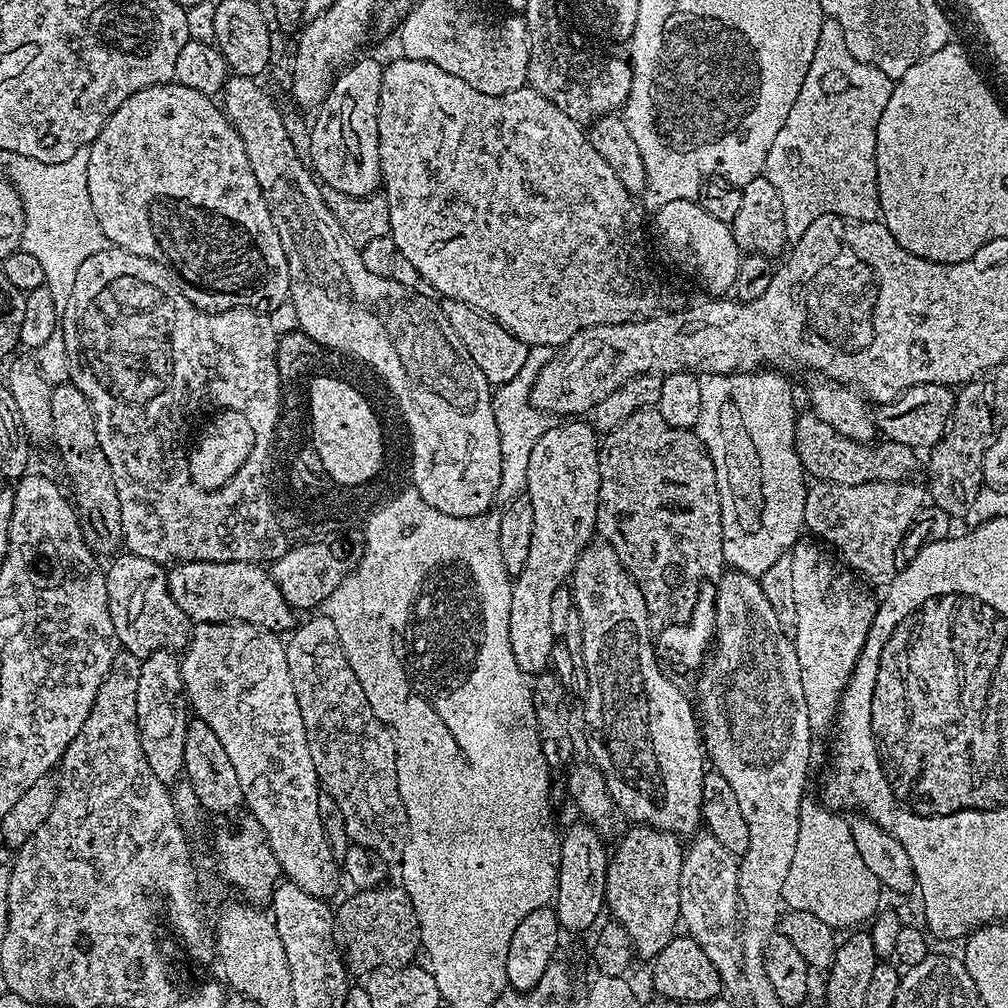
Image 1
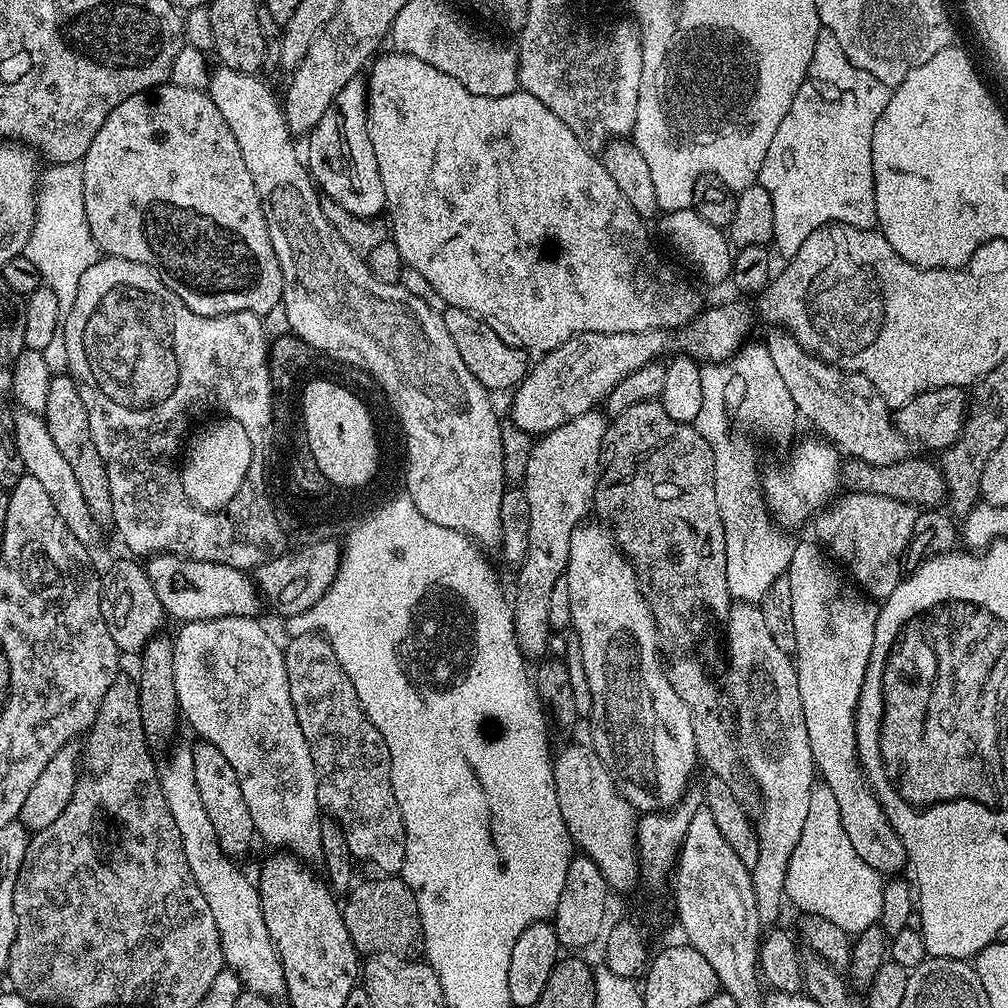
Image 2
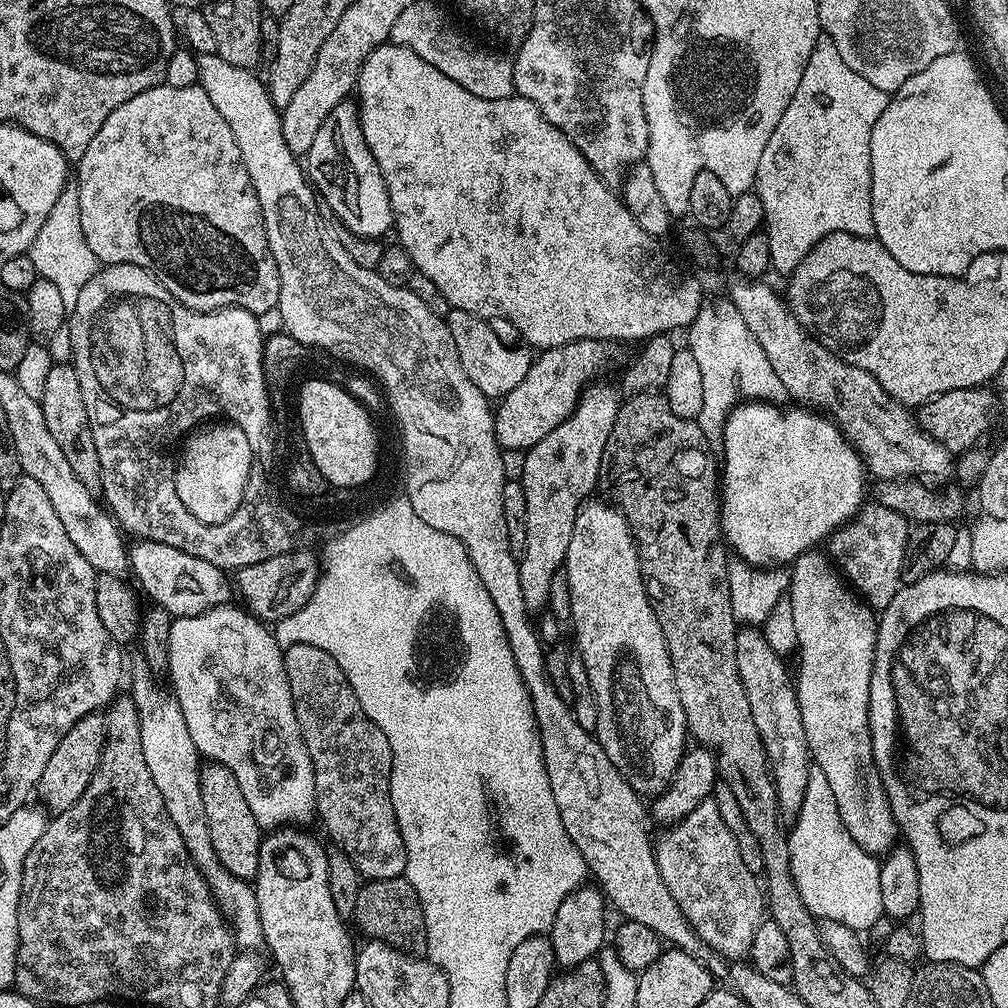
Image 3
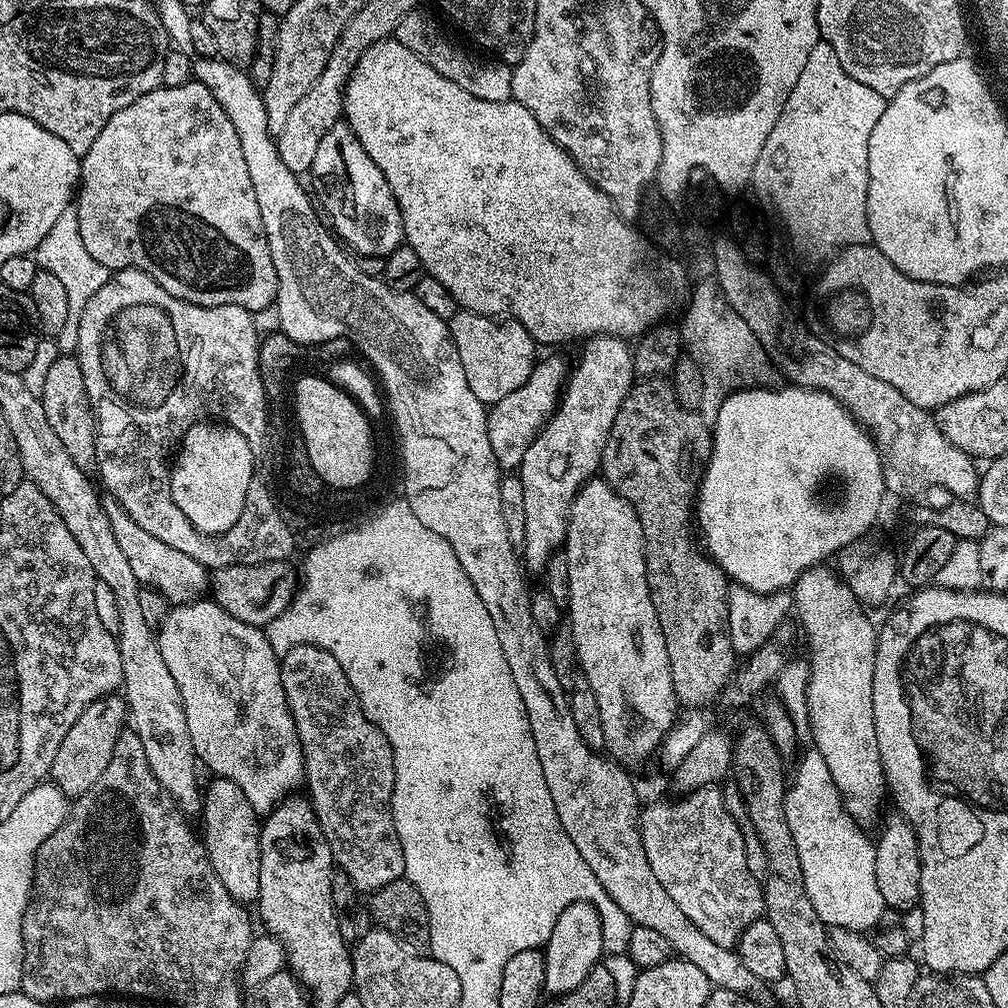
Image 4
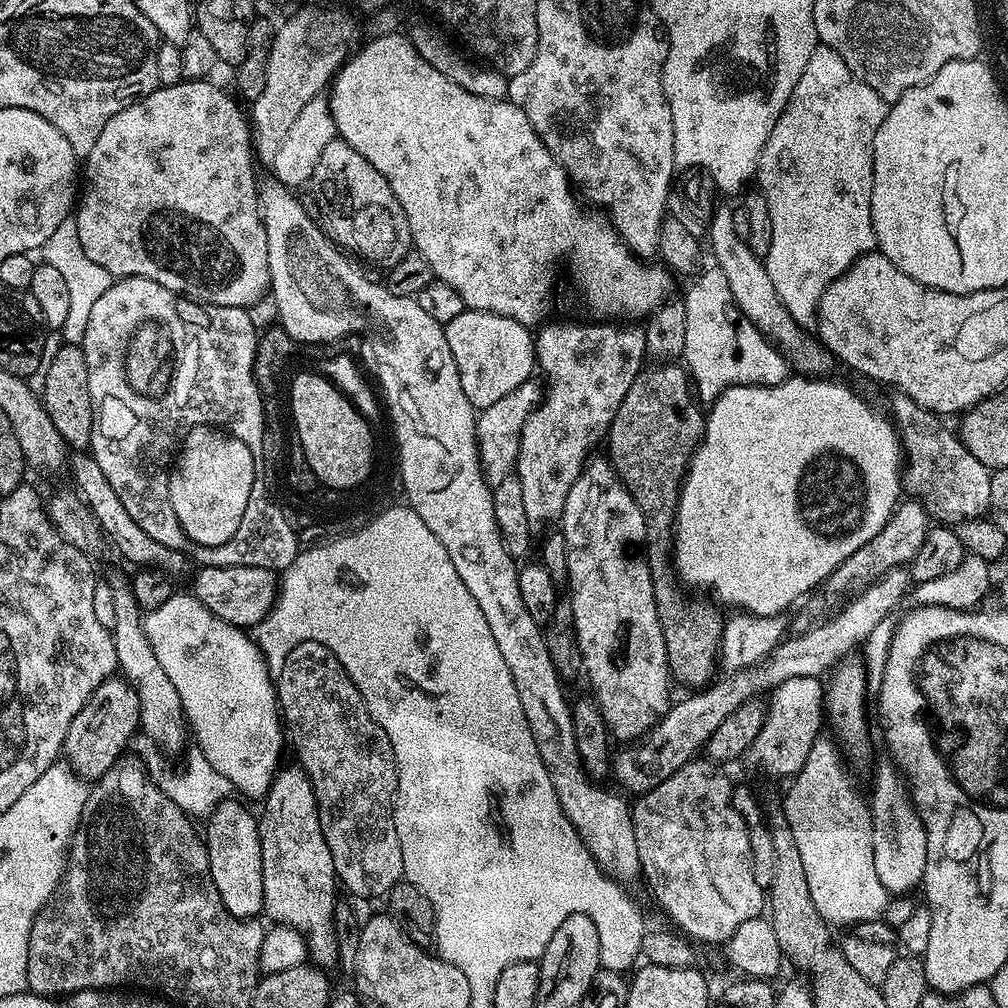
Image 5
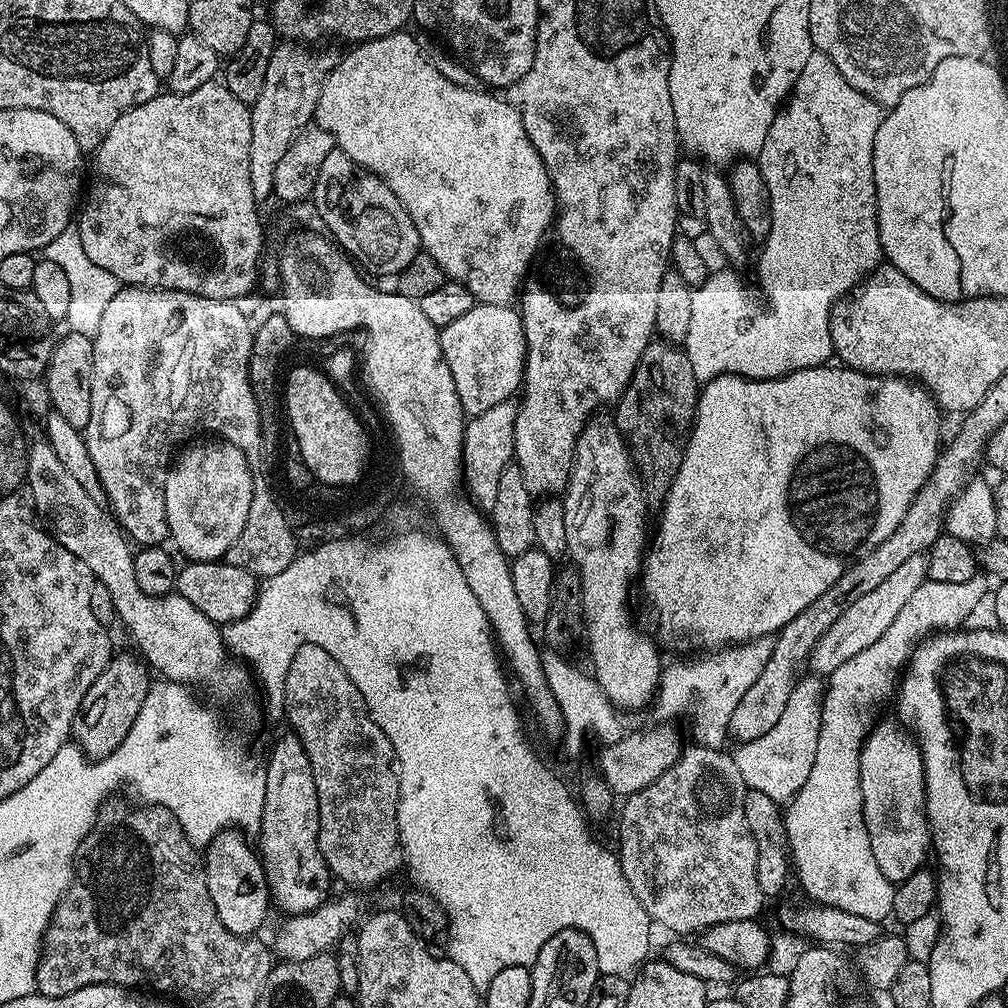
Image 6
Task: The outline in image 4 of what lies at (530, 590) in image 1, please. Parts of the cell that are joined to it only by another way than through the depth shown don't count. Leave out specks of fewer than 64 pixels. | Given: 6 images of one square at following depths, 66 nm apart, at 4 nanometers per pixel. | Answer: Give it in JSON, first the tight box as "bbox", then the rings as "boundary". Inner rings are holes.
{"bbox":[518,336,637,573],"boundary":[[[593,336],[585,339],[582,346],[584,349],[580,352],[581,360],[571,369],[560,403],[556,406],[556,413],[545,422],[534,442],[530,442],[518,469],[522,482],[522,506],[526,510],[522,563],[529,573],[543,573],[553,554],[563,549],[568,538],[568,515],[572,499],[585,482],[600,472],[600,459],[606,450],[614,418],[618,418],[618,410],[622,410],[622,402],[632,393],[633,383],[637,379],[632,361],[634,348],[627,339],[618,336]]]}

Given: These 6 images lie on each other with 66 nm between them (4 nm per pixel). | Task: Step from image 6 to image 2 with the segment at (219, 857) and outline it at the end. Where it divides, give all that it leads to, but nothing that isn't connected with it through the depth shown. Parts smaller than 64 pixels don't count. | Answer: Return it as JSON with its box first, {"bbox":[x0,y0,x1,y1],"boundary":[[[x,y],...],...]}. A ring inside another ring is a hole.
{"bbox":[192,742,257,858],"boundary":[[[207,742],[192,744],[194,754],[194,775],[198,781],[198,791],[206,806],[206,814],[210,814],[210,822],[214,822],[214,834],[218,834],[218,842],[227,856],[239,858],[252,840],[257,839],[254,818],[250,818],[250,810],[246,806],[246,798],[242,798],[242,786],[238,782],[238,774],[234,774],[234,766],[222,755],[218,746]]]}

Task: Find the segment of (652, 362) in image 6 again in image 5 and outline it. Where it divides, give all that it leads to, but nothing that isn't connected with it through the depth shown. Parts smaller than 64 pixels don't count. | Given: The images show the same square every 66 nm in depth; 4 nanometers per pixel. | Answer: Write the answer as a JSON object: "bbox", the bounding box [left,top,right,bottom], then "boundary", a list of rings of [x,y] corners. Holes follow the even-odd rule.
{"bbox":[606,362,725,686],"boundary":[[[656,362],[651,366],[645,367],[638,378],[634,378],[634,386],[626,390],[626,398],[622,398],[622,406],[618,406],[618,414],[614,414],[614,422],[608,428],[606,455],[612,461],[612,469],[630,490],[634,502],[638,502],[646,522],[648,569],[652,572],[669,673],[684,684],[704,686],[713,679],[712,667],[718,664],[725,617],[720,616],[715,603],[707,604],[704,600],[684,596],[685,589],[674,575],[670,557],[676,526],[676,499],[680,497],[688,463],[704,435],[705,413],[702,408],[700,412],[699,403],[692,404],[690,376],[679,363]]]}

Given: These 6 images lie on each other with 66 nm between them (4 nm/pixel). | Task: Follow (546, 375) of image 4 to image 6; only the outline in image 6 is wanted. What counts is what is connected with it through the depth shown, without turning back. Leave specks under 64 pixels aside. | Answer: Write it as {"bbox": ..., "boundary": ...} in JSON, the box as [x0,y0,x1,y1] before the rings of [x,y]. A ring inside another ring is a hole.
{"bbox":[462,399,518,510],"boundary":[[[515,399],[507,400],[506,402],[498,402],[498,406],[490,406],[490,410],[482,410],[482,414],[471,417],[464,426],[464,458],[462,461],[462,484],[466,489],[467,495],[474,501],[476,508],[480,510],[491,510],[494,506],[494,497],[498,495],[498,478],[502,478],[502,470],[506,470],[508,464],[513,463],[516,451],[514,450],[514,422],[516,421],[516,409],[518,407]]]}

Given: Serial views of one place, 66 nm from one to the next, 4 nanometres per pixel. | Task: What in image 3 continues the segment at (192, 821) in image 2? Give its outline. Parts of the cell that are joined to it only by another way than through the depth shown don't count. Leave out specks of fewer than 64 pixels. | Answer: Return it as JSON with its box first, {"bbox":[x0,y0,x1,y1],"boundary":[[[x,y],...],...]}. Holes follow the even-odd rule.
{"bbox":[130,664,264,950],"boundary":[[[137,664],[137,668],[132,672],[130,695],[138,710],[138,722],[142,726],[142,754],[146,754],[150,778],[154,778],[158,794],[162,794],[166,814],[170,814],[174,826],[178,826],[178,834],[182,834],[182,840],[186,842],[192,863],[206,878],[216,905],[224,913],[224,918],[232,930],[233,941],[244,950],[259,949],[264,944],[264,935],[262,918],[258,918],[256,889],[249,881],[238,879],[234,874],[230,874],[230,870],[226,870],[226,866],[222,866],[210,842],[210,822],[206,818],[206,809],[202,803],[202,757],[194,746],[194,738],[190,738],[180,701],[165,685],[164,689],[156,681],[159,679],[147,664]]]}

